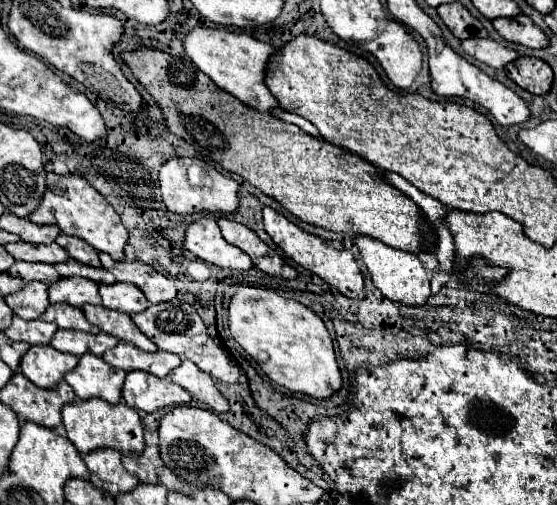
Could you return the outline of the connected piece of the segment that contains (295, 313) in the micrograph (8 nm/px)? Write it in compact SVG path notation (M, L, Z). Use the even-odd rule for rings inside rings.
M234 296L230 300L228 320L230 320L232 338L258 362L262 372L278 386L284 386L290 392L306 394L314 400L328 400L334 392L338 392L342 388L342 374L340 374L340 368L336 362L332 338L330 338L324 322L320 320L320 316L314 314L304 304L282 298L282 296L272 296L270 300L244 300L244 298Z

